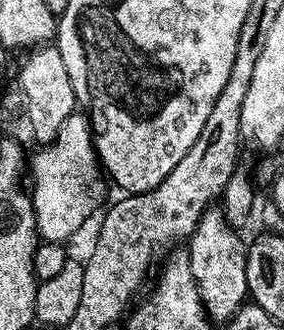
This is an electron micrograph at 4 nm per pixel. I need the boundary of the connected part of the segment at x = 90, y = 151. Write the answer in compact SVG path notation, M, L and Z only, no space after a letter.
M63 128L50 142L41 147L42 150L34 159L28 162L28 193L34 204L34 219L38 225L39 239L47 242L65 243L69 234L74 234L86 222L86 217L106 198L107 179L94 151L94 136L89 132L82 135L69 134L69 129Z

